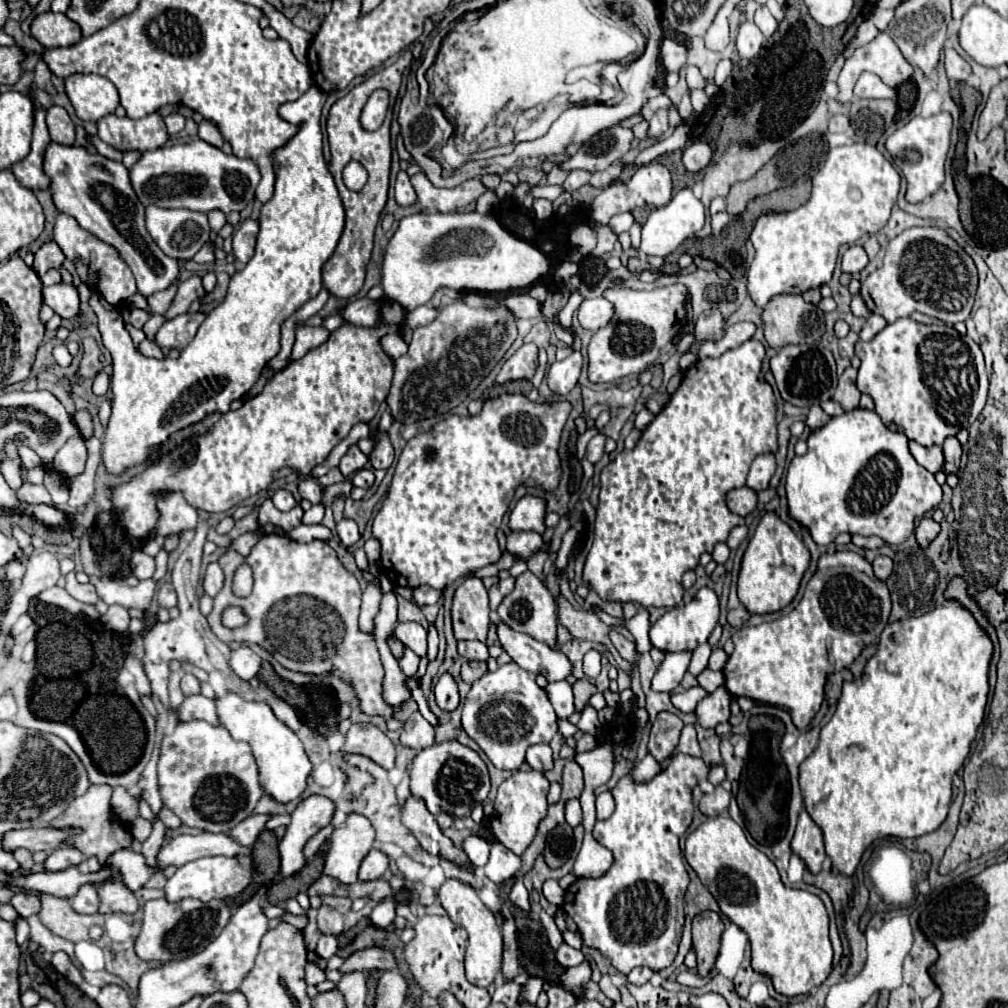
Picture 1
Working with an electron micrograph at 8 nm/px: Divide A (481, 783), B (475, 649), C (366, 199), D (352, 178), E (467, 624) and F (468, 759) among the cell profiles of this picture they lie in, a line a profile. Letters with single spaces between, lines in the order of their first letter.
A F
B
C
D
E

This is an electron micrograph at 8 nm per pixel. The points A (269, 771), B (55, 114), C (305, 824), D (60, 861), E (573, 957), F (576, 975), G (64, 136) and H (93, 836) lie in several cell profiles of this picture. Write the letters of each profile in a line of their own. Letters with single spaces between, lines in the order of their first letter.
A
B G
C
D
E
F
H

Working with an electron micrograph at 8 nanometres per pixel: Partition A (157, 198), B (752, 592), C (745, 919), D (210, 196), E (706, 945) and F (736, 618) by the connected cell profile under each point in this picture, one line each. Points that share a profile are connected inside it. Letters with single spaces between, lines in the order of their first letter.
A D
B
C
E
F

